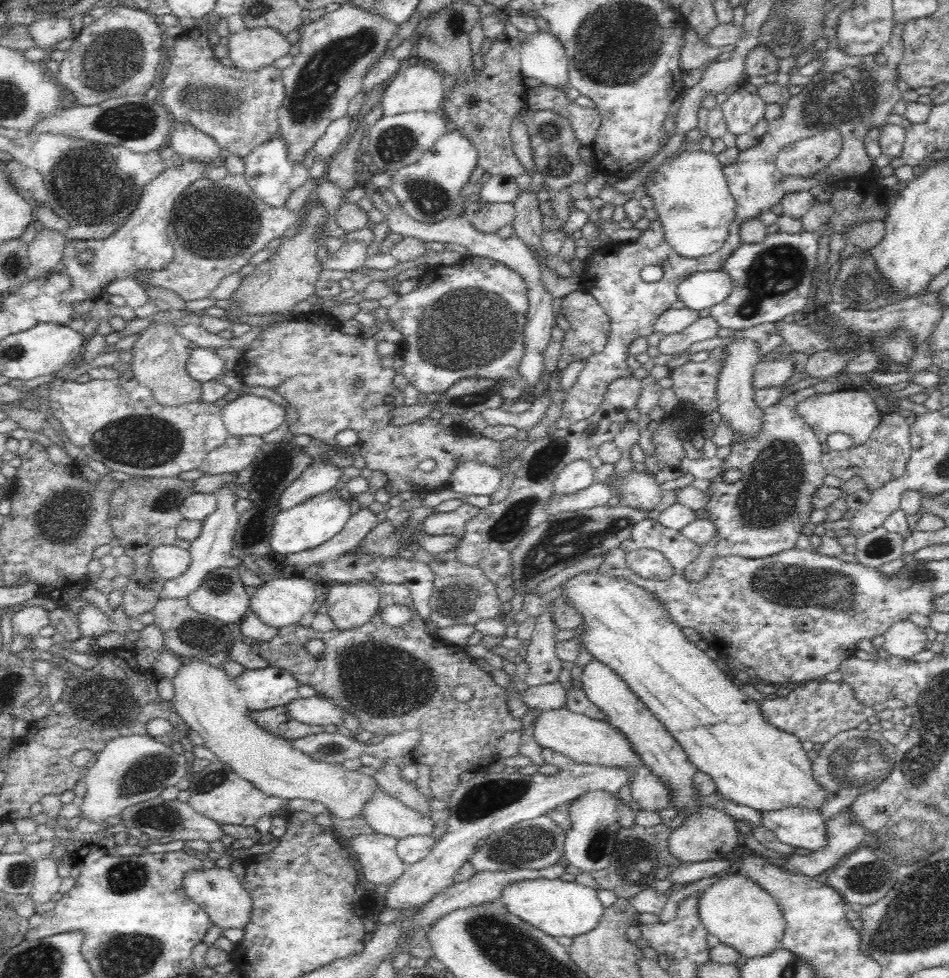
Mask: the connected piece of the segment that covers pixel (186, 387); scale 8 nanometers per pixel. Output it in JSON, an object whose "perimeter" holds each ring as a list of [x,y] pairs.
{"perimeter":[[[174,323],[150,325],[141,334],[132,348],[133,360],[129,367],[133,369],[140,385],[150,389],[154,401],[165,407],[179,407],[202,401],[202,383],[193,379],[186,368],[189,356],[197,346],[180,336]]]}

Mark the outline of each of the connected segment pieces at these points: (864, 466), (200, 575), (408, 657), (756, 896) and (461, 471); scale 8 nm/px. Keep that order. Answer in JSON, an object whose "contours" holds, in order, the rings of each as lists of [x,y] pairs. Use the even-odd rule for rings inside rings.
{"contours":[[[[898,410],[888,412],[882,416],[880,423],[864,444],[841,451],[831,450],[823,454],[821,465],[825,474],[836,476],[840,484],[851,481],[854,477],[860,477],[860,481],[864,481],[864,487],[870,494],[882,489],[887,482],[903,477],[913,451],[910,440],[911,426],[907,419],[907,413]]],[[[237,477],[234,480],[230,480],[230,482],[226,482],[226,484],[220,484],[220,488],[216,488],[212,492],[216,496],[216,508],[208,518],[203,520],[203,529],[200,536],[194,542],[191,542],[191,547],[189,548],[191,565],[178,578],[164,582],[161,598],[187,598],[204,582],[204,579],[213,570],[232,568],[236,564],[236,562],[232,562],[232,556],[234,555],[234,535],[238,528],[240,516],[236,510],[236,503],[239,499],[236,492],[240,488],[241,484],[239,483],[239,477]]],[[[390,582],[390,584],[380,583],[378,586],[375,586],[374,584],[374,589],[376,589],[376,592],[379,594],[380,612],[373,616],[371,622],[364,624],[361,628],[344,631],[338,631],[335,629],[322,635],[315,632],[311,627],[306,629],[300,626],[300,624],[292,625],[280,629],[280,636],[278,636],[278,638],[272,638],[272,642],[264,642],[263,644],[260,644],[260,646],[256,644],[255,648],[258,652],[260,652],[260,657],[268,660],[269,665],[290,672],[290,674],[296,678],[296,681],[298,681],[300,685],[312,687],[316,693],[322,693],[323,695],[326,695],[326,697],[332,699],[332,702],[344,710],[344,712],[352,714],[352,716],[354,716],[359,722],[359,727],[357,729],[358,732],[366,731],[372,734],[372,736],[380,738],[382,734],[384,737],[389,737],[400,734],[404,731],[416,729],[416,731],[419,732],[419,741],[416,742],[415,750],[412,750],[412,753],[410,754],[411,763],[420,763],[420,766],[428,766],[428,770],[431,771],[431,783],[429,786],[432,789],[432,794],[434,794],[434,799],[448,801],[452,796],[452,793],[463,783],[465,776],[472,772],[486,770],[486,768],[498,760],[496,745],[500,742],[500,738],[502,738],[506,732],[516,732],[522,730],[522,719],[516,717],[516,722],[512,722],[512,713],[508,709],[508,705],[510,703],[509,700],[511,698],[508,698],[506,694],[507,692],[503,688],[499,687],[496,682],[494,682],[491,674],[482,671],[482,669],[475,664],[474,660],[467,655],[464,648],[458,646],[449,647],[446,643],[435,642],[433,640],[433,634],[427,632],[425,620],[420,618],[419,615],[416,615],[414,620],[412,620],[408,626],[404,626],[404,628],[391,628],[383,622],[381,612],[386,609],[387,606],[392,606],[392,604],[412,604],[413,600],[411,592],[408,590],[407,586],[404,586],[398,582]],[[314,639],[322,639],[326,645],[326,650],[324,650],[324,653],[320,654],[320,656],[312,656],[312,654],[309,654],[306,651],[306,642],[310,642],[310,640]],[[461,685],[470,686],[472,687],[472,691],[474,691],[474,700],[472,700],[472,702],[468,702],[467,705],[455,702],[451,696],[451,691],[456,686]]],[[[737,870],[720,875],[720,881],[703,891],[700,898],[699,917],[707,930],[718,940],[731,946],[738,956],[751,961],[767,957],[783,948],[786,921],[782,911],[759,884],[743,878]]],[[[459,461],[446,487],[452,492],[464,496],[489,496],[491,497],[498,486],[500,478],[504,475],[502,468],[490,467],[472,461]]]]}

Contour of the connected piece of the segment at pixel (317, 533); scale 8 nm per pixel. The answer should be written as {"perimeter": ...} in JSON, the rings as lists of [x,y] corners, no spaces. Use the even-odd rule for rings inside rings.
{"perimeter":[[[336,490],[316,495],[314,498],[304,501],[289,511],[278,513],[277,517],[275,517],[271,536],[272,550],[278,552],[278,554],[296,554],[303,550],[312,550],[325,542],[331,541],[332,537],[335,537],[346,526],[348,519],[351,517],[350,507],[346,505],[346,502],[340,495],[334,495],[333,491]]]}

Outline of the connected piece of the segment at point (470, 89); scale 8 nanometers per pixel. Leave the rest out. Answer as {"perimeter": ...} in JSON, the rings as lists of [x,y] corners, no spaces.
{"perimeter":[[[518,40],[494,42],[482,56],[483,69],[477,71],[477,79],[471,85],[455,84],[454,92],[445,96],[441,110],[447,119],[456,123],[456,128],[462,135],[472,139],[476,144],[476,151],[480,154],[478,165],[492,176],[501,175],[516,178],[526,174],[513,151],[513,142],[510,136],[510,126],[516,114],[528,111],[526,104],[526,89],[522,82],[521,60],[518,52]]]}

